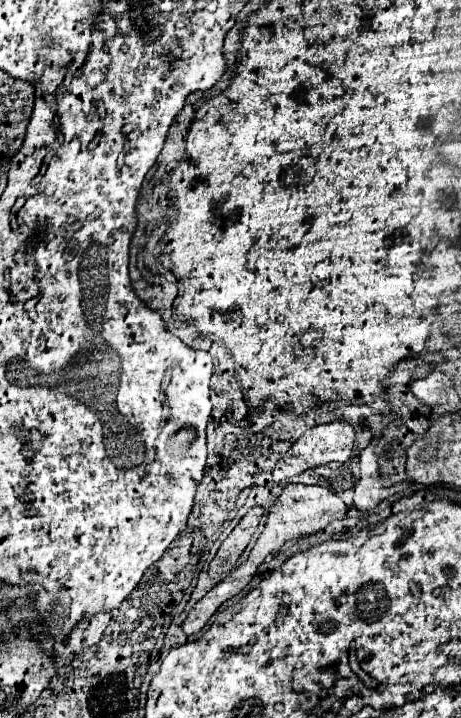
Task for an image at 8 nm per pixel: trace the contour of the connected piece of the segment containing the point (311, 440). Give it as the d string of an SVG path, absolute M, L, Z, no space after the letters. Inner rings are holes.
M330 422L330 424L320 424L320 426L314 426L310 430L304 432L302 438L298 438L286 452L286 456L282 460L278 460L276 468L274 468L274 480L276 482L284 482L308 468L314 468L314 466L322 466L322 464L328 464L332 460L336 462L346 462L350 456L352 456L352 448L354 448L354 428L350 424L344 424L344 422Z

